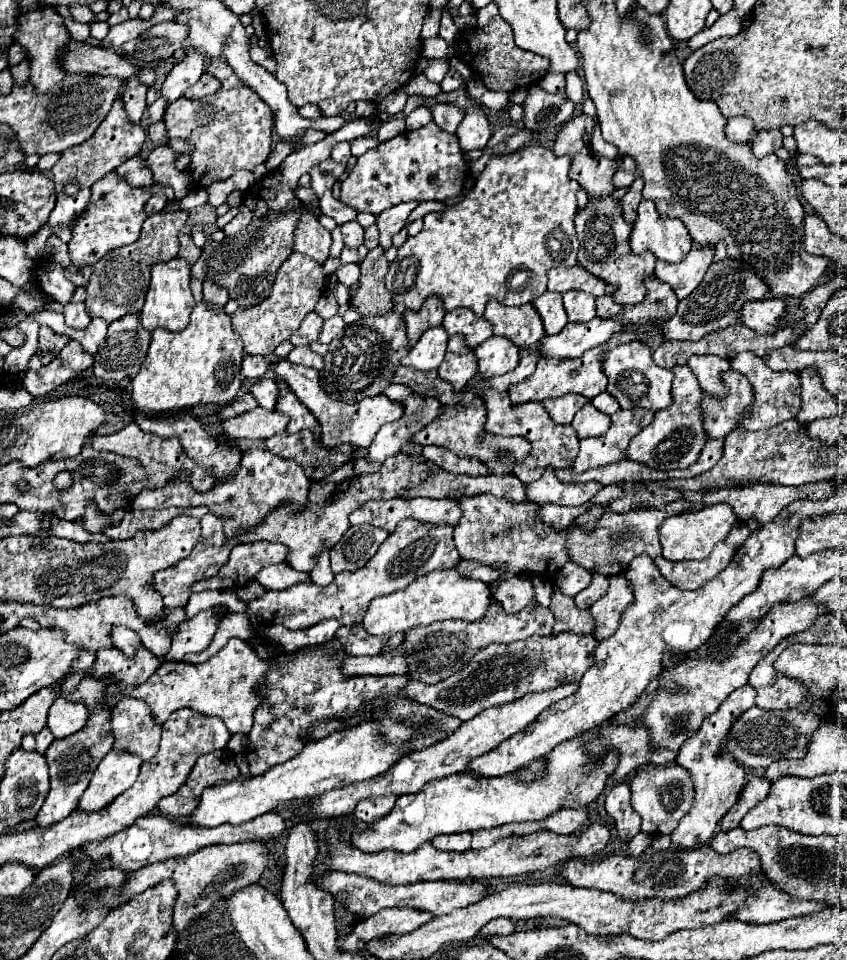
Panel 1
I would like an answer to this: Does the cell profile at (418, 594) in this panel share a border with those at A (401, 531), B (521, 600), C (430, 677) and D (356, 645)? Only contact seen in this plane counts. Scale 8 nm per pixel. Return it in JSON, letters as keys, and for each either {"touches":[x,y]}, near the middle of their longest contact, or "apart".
{"A":{"touches":[402,588]},"B":{"touches":[491,595]},"C":{"touches":[450,618]},"D":{"touches":[371,633]}}

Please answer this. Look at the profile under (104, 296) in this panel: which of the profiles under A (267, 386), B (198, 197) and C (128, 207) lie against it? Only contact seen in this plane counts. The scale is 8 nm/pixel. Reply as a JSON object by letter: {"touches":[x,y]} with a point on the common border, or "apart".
{"A":"apart","B":{"touches":[186,209]},"C":{"touches":[125,245]}}

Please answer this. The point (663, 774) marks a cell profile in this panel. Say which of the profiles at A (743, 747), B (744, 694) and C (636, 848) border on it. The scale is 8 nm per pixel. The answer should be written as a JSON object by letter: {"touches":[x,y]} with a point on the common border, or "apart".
{"A":"apart","B":{"touches":[693,795]},"C":{"touches":[646,833]}}

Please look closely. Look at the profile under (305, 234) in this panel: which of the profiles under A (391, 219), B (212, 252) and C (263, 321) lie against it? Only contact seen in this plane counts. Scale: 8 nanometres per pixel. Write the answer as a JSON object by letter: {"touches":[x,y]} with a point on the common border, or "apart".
{"A":"apart","B":{"touches":[293,231]},"C":{"touches":[308,257]}}

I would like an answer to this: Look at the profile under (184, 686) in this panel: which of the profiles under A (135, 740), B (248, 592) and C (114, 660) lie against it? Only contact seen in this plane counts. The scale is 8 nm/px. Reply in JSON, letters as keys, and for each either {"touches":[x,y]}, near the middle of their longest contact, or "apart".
{"A":{"touches":[143,702]},"B":"apart","C":{"touches":[148,678]}}

